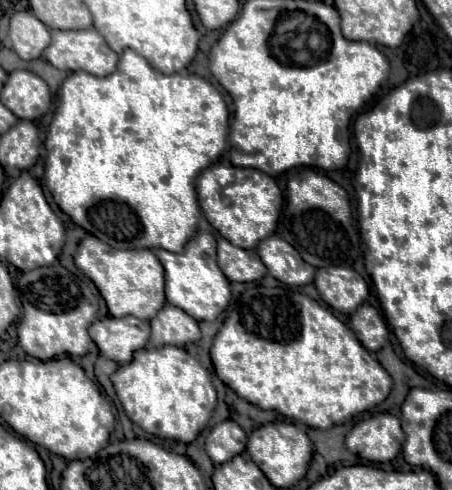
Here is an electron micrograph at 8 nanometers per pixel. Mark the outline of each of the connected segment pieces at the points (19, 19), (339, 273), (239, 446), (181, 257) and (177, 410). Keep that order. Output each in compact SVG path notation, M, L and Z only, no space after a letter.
M29 10L15 12L9 24L9 38L13 42L13 50L23 60L35 60L43 54L43 50L51 44L49 28L39 22Z
M345 266L319 268L315 274L315 288L319 290L325 304L341 314L353 314L367 298L367 282Z
M225 420L217 424L205 440L205 452L215 464L229 462L245 450L247 434L233 420Z
M199 232L195 238L191 238L185 244L185 250L179 254L167 252L163 248L155 248L153 254L159 258L159 262L165 268L165 296L169 304L181 308L197 322L215 320L225 310L231 298L231 290L229 290L229 280L223 276L223 272L217 266L215 238L211 234Z
M177 346L143 348L135 352L135 360L117 368L111 376L125 414L145 432L163 440L193 442L207 426L217 402L209 372L187 350Z

